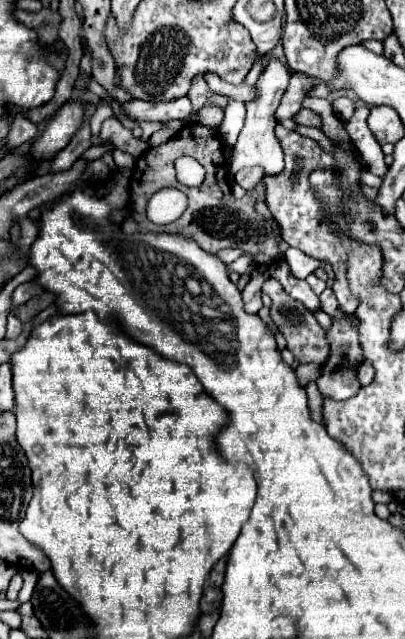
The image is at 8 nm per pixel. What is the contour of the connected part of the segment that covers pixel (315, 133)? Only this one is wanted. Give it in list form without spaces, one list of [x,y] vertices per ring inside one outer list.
[[[297,125],[295,131],[303,136],[311,137],[311,139],[316,140],[319,145],[329,151],[333,149],[333,145],[336,145],[333,141],[326,137],[326,135],[319,128]]]

